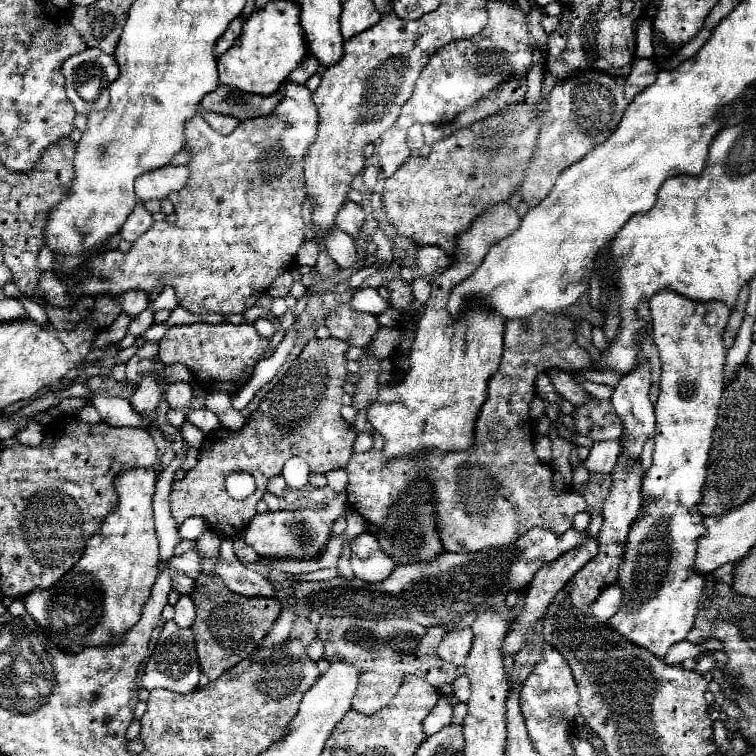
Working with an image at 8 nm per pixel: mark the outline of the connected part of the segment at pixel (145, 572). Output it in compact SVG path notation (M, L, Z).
M153 468L125 470L115 480L119 506L105 518L101 532L91 536L81 562L77 562L61 582L55 582L55 586L47 590L37 588L25 596L27 612L61 652L75 654L91 646L123 640L125 632L141 618L141 610L159 576L159 542L151 508L155 484L157 472Z

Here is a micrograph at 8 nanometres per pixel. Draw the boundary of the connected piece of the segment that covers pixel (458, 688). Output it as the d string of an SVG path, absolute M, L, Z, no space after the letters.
M461 674L455 682L453 682L453 692L457 696L459 702L467 702L469 700L469 692L471 692L471 686L469 686L469 680L465 674Z

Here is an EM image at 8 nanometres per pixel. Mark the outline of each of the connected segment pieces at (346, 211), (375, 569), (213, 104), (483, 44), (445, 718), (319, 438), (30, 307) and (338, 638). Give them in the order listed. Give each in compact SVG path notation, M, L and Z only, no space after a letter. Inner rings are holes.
M345 202L345 206L337 214L337 226L351 238L359 236L359 228L363 226L363 222L365 222L365 212L359 204L353 202Z
M371 532L355 536L349 542L349 546L351 546L351 568L359 580L381 582L393 572L395 562L379 548L377 538Z
M219 84L217 90L207 94L201 100L201 108L221 112L221 114L231 114L239 120L247 120L253 116L263 116L271 114L275 106L279 104L279 96L253 96L253 94L243 94L243 92L229 92L229 86Z
M487 2L487 12L489 22L479 34L467 40L457 40L433 54L415 84L413 96L401 108L397 122L389 130L385 130L385 134L381 134L377 156L385 178L393 176L395 170L411 156L411 152L405 152L405 132L411 124L451 122L461 110L473 106L473 102L479 102L509 76L527 76L527 72L531 70L533 42L537 42L545 50L547 32L541 28L541 20L545 18L545 14L535 2L531 2L529 14L523 14L519 6L511 6L505 2Z
M441 696L437 706L431 710L431 714L423 722L425 736L431 736L431 734L439 732L441 728L445 728L451 722L451 714L453 714L453 704L445 696Z
M337 338L309 340L283 378L259 402L251 424L239 430L219 428L205 436L197 466L171 486L169 504L177 524L189 516L199 516L215 534L231 538L251 522L253 514L257 514L255 508L265 494L269 478L281 474L287 458L301 456L307 460L311 474L325 474L349 462L357 434L341 418L343 384L349 374L345 370L347 348L349 344ZM233 470L245 470L257 480L257 490L247 500L233 500L225 490L225 478Z
M21 300L21 302L23 302L23 306L25 306L29 318L31 318L35 324L39 324L39 326L47 326L47 324L49 324L45 308L41 308L41 306L39 306L37 302L33 302L33 300Z
M323 616L317 638L325 642L325 660L345 660L359 668L359 686L353 696L353 710L373 714L381 710L399 690L405 676L413 674L439 688L457 678L457 666L437 656L437 646L447 632L441 626L425 628L413 620L363 620Z

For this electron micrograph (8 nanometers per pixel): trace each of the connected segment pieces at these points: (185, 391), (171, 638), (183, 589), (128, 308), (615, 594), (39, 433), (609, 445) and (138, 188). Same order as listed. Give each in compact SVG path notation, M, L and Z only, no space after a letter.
M167 382L165 396L167 396L169 408L183 408L185 412L191 410L189 400L193 398L193 392L187 382Z
M173 620L165 622L159 642L143 670L143 680L141 680L143 688L147 688L147 690L165 688L165 690L171 690L177 694L189 694L199 686L199 676L201 676L201 670L199 670L199 662L197 662L197 654L195 654L195 642L193 642L191 628L179 628Z
M177 574L173 578L173 588L181 594L191 594L193 592L193 586L195 586L195 580L189 578L187 574Z
M138 290L125 292L125 294L121 294L119 298L121 298L121 304L123 304L121 310L123 310L127 316L131 316L131 318L135 318L141 310L145 310L145 308L149 306L148 294Z
M611 584L607 586L601 596L597 598L597 602L591 604L591 614L599 620L599 622L607 622L613 614L617 614L619 606L621 606L621 598L623 598L623 590L619 584Z
M29 422L27 428L17 434L17 440L19 440L21 444L25 444L25 446L39 446L41 440L43 440L43 430L45 430L43 424L39 424L39 422Z
M617 440L597 442L597 444L593 444L591 454L583 462L583 466L591 474L609 474L609 472L613 472L613 466L617 464L619 454L621 454L621 444Z
M165 166L153 172L147 172L135 180L135 194L141 202L145 200L163 200L167 194L185 188L189 180L187 166Z

